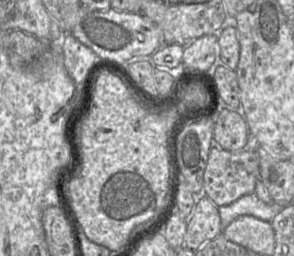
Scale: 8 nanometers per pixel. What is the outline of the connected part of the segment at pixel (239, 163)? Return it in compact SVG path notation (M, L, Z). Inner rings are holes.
M212 147L203 176L203 191L217 207L233 203L240 197L252 194L259 180L259 157L256 149L245 147L236 152Z

